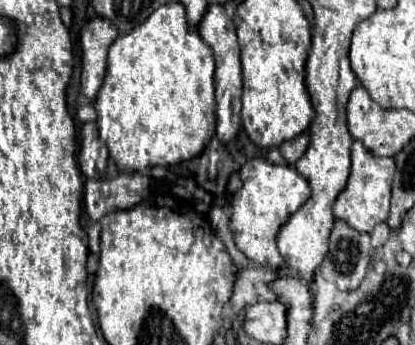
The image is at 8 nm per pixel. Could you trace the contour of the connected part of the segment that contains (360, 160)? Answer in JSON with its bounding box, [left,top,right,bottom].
[333,140,395,232]

